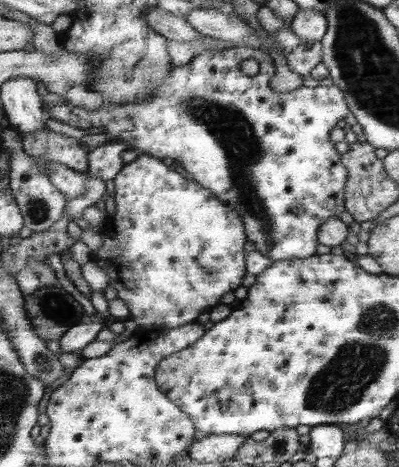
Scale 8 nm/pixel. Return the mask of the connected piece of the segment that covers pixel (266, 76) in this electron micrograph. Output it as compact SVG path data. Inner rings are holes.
M233 46L219 53L199 54L189 65L174 67L174 72L170 72L170 76L160 84L156 94L142 102L122 106L107 102L98 111L88 111L64 99L58 106L46 105L46 110L55 121L80 130L100 131L112 139L111 143L88 151L86 175L89 178L115 180L124 169L122 153L128 146L161 160L170 157L178 167L184 167L191 173L195 181L240 214L247 240L252 241L257 251L273 259L274 263L286 259L306 259L316 255L321 227L329 219L340 217L347 211L344 197L349 171L330 139L330 131L339 120L346 119L351 110L344 91L334 83L323 82L312 89L302 87L294 92L278 94L271 85L275 76L276 65L270 53ZM252 58L261 61L262 71L256 76L242 72L242 61Z

